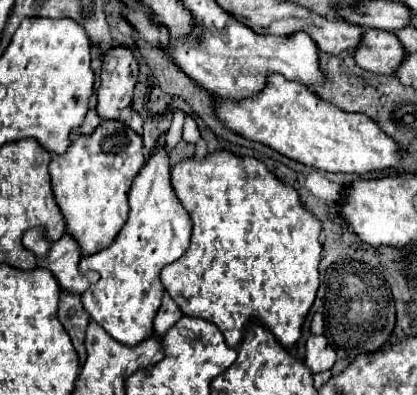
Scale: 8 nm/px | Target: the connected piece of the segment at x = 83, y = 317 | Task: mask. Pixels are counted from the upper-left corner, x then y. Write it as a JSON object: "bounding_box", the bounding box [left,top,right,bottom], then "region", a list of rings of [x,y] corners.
{"bounding_box":[57,293,89,365],"region":[[[61,293],[57,317],[73,341],[73,347],[79,355],[79,365],[83,365],[87,359],[83,341],[85,341],[85,331],[89,325],[89,315],[81,305],[81,297],[73,293]]]}

